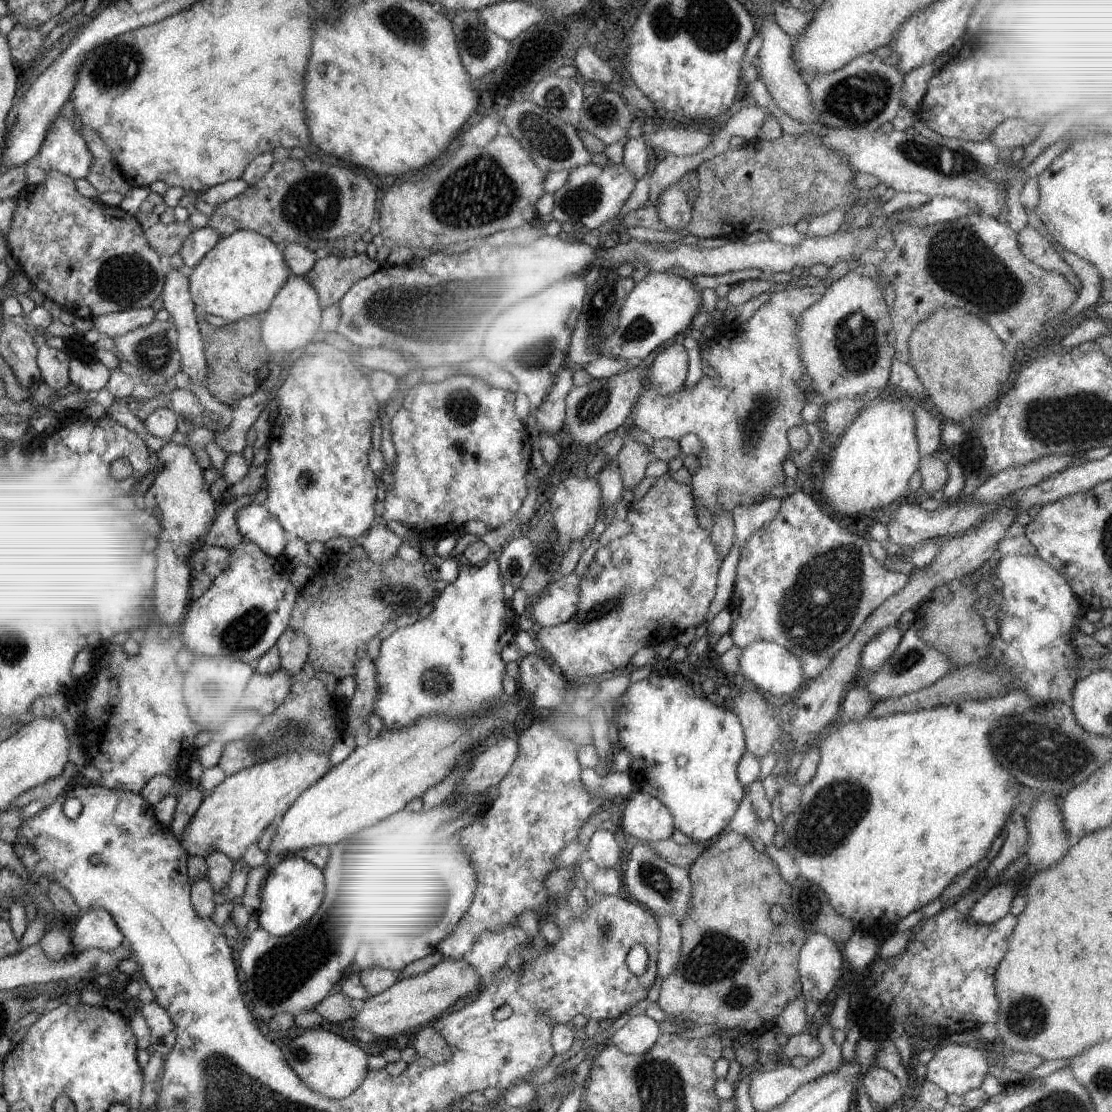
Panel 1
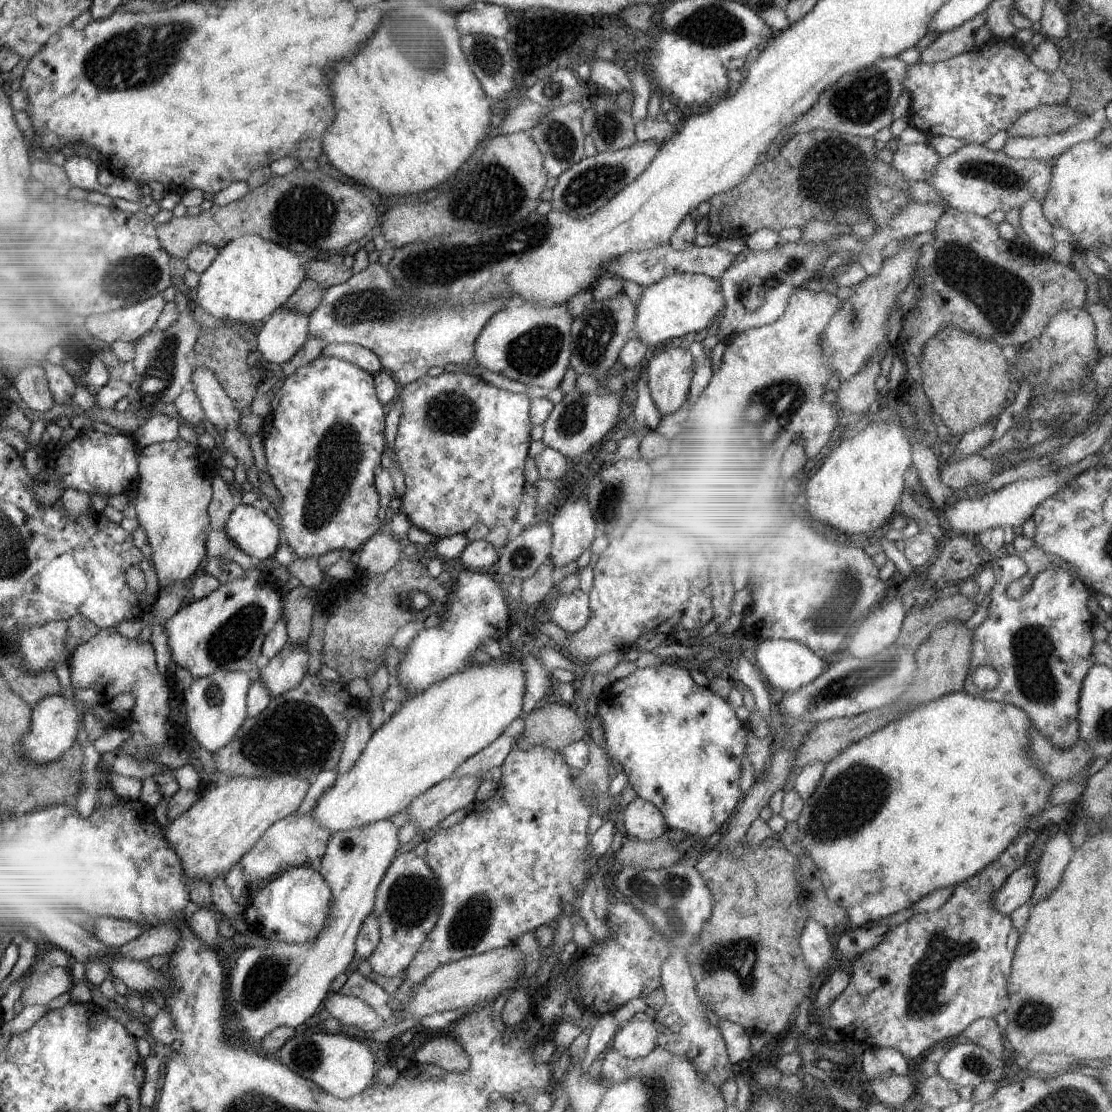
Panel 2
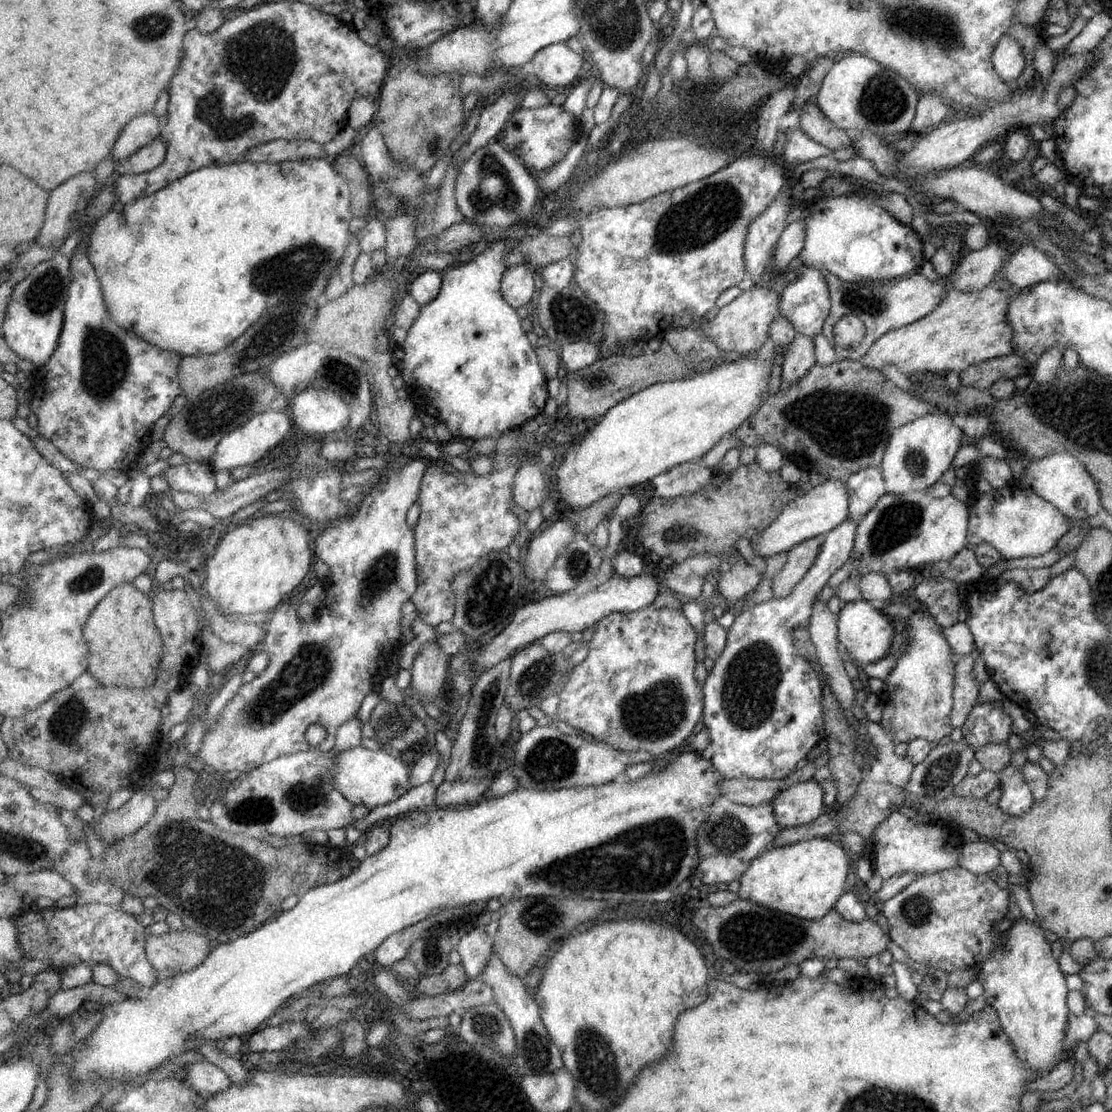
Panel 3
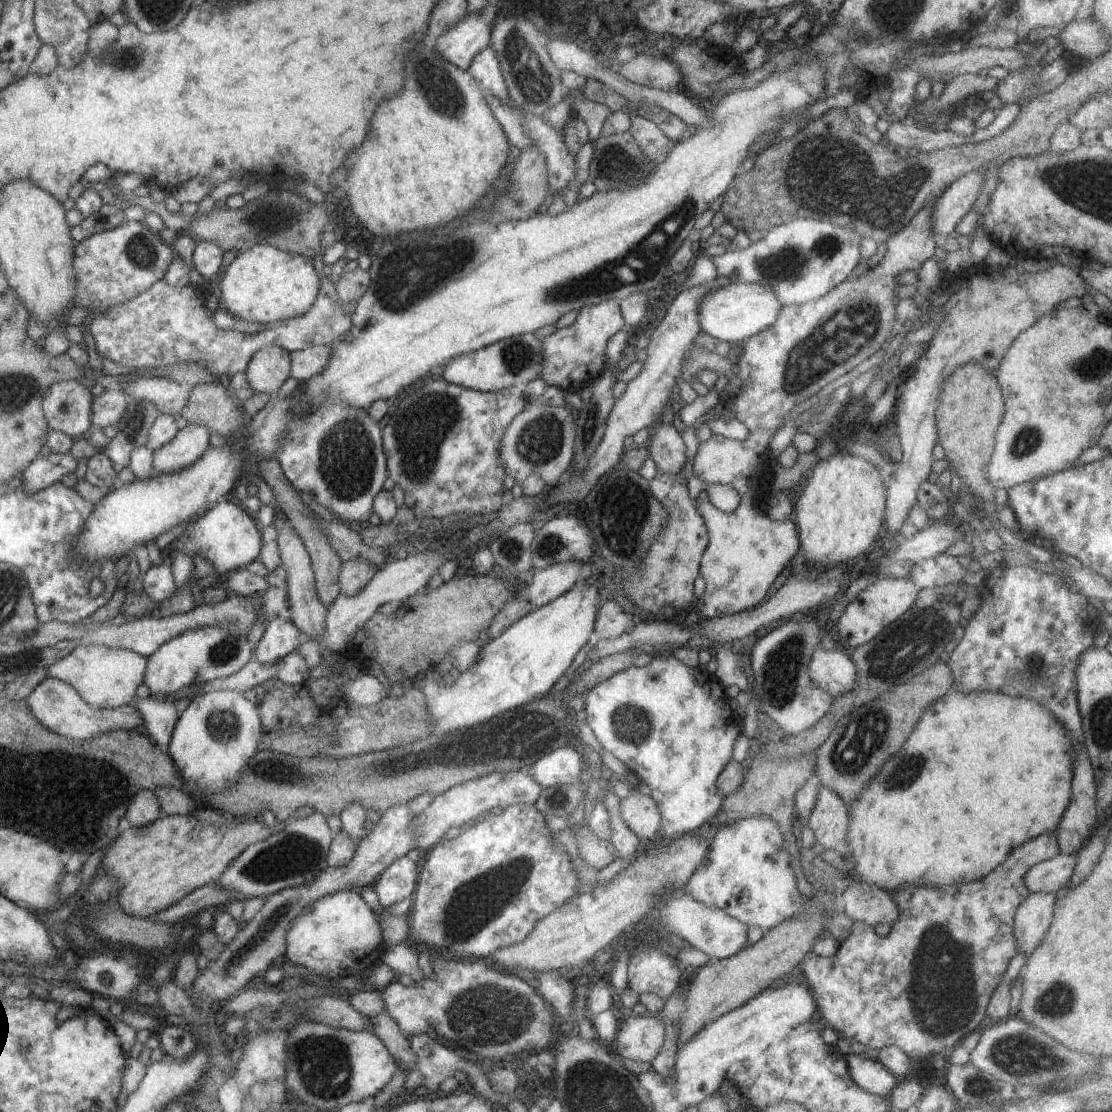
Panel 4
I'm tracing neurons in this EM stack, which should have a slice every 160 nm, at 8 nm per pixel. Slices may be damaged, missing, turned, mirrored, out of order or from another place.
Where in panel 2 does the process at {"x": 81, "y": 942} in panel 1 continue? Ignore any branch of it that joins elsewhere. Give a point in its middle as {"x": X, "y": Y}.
{"x": 113, "y": 932}

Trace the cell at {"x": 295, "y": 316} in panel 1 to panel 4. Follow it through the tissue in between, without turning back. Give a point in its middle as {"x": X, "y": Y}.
{"x": 270, "y": 369}

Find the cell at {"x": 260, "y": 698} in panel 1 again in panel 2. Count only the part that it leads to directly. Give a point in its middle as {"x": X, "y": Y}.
{"x": 284, "y": 673}

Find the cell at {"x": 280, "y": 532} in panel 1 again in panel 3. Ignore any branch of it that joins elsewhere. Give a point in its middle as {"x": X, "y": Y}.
{"x": 866, "y": 632}

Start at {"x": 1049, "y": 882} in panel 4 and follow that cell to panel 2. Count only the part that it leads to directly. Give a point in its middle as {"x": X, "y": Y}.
{"x": 1018, "y": 889}

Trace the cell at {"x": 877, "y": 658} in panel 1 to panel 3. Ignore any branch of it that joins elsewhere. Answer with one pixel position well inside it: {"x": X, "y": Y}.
{"x": 247, "y": 443}

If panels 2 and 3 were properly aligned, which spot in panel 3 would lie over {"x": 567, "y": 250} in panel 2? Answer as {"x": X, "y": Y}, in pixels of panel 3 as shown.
{"x": 493, "y": 856}

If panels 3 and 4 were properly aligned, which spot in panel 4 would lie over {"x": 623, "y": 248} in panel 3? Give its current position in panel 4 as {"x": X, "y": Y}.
{"x": 543, "y": 871}

